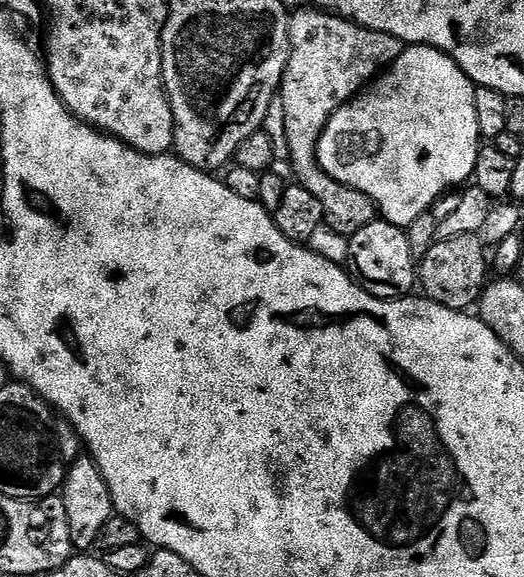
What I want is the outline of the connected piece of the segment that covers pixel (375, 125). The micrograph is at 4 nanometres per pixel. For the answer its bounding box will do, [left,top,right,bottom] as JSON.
[318,45,482,229]

